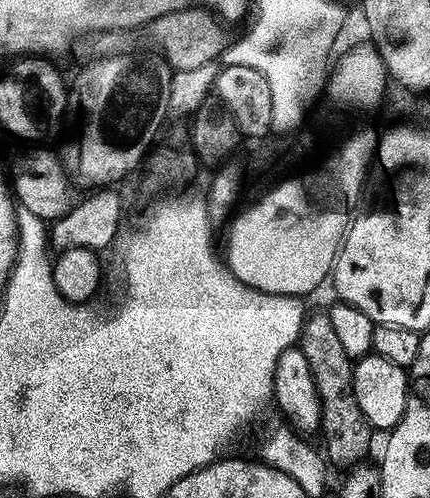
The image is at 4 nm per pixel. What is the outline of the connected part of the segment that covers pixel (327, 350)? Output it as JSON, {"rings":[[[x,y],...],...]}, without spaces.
{"rings":[[[314,312],[303,322],[302,334],[298,340],[298,347],[304,351],[312,369],[313,381],[316,383],[317,395],[321,403],[320,434],[326,443],[324,455],[329,464],[333,463],[343,469],[351,468],[370,449],[370,441],[374,431],[367,423],[363,411],[356,400],[354,389],[354,361],[341,346],[332,321],[327,312]]]}

